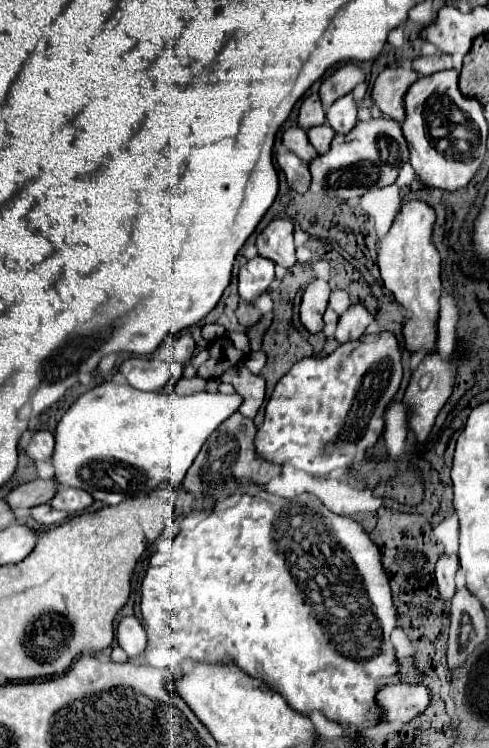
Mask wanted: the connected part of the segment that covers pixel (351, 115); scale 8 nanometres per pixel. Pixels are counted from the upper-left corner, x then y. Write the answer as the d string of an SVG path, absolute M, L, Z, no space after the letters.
M351 94L339 98L327 110L327 122L339 134L347 134L357 124L357 108L355 108L355 100Z

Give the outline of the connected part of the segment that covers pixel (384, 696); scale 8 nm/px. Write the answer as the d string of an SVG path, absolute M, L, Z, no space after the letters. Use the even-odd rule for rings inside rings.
M395 682L377 694L377 704L383 708L383 722L409 722L431 704L431 690L423 682Z

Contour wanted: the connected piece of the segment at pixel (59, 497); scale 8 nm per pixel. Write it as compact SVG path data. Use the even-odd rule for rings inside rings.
M59 488L59 492L51 500L51 506L55 510L65 510L69 514L83 512L91 504L93 504L91 494L87 494L85 490L79 490L79 488Z

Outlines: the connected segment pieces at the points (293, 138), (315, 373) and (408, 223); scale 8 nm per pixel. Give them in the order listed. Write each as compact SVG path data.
M287 128L283 132L283 144L293 152L297 154L301 160L315 160L317 158L317 150L311 146L309 138L307 138L307 132L303 128Z
M391 332L363 334L359 340L341 344L323 358L303 358L277 382L265 408L265 422L255 436L255 452L263 460L273 464L291 464L311 476L327 476L337 468L351 468L355 456L373 448L383 434L383 414L395 400L401 378L401 350Z
M407 202L393 220L391 230L379 244L379 270L385 280L385 288L395 294L395 300L403 304L411 316L403 324L405 348L415 354L423 350L429 354L437 350L437 322L439 322L439 298L441 298L441 280L439 280L439 252L431 242L431 230L435 222L435 212L425 202Z

